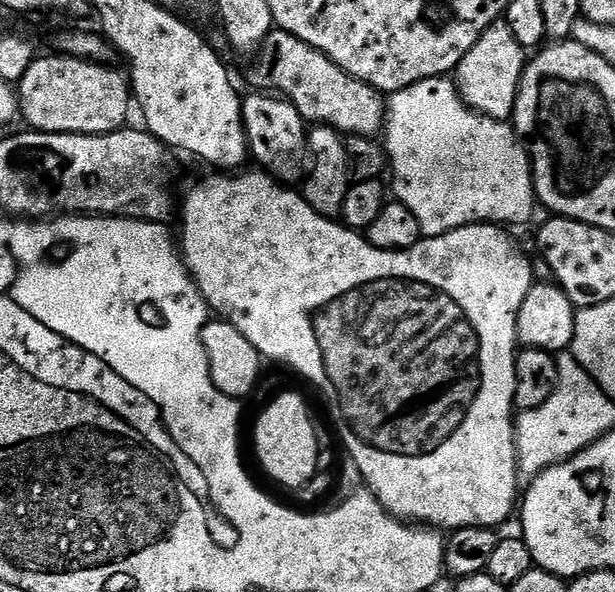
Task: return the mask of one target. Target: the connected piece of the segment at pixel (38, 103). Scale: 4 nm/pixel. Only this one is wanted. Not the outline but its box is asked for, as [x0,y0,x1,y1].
[16,53,131,135]

